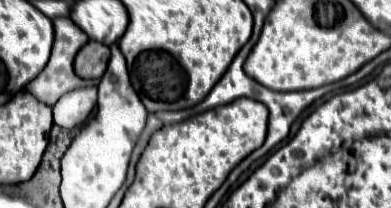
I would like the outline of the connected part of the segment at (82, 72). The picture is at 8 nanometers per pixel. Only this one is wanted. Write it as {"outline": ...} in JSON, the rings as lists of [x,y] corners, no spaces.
{"outline":[[[88,41],[74,59],[74,69],[78,77],[84,79],[100,79],[108,67],[110,49],[98,41]]]}

